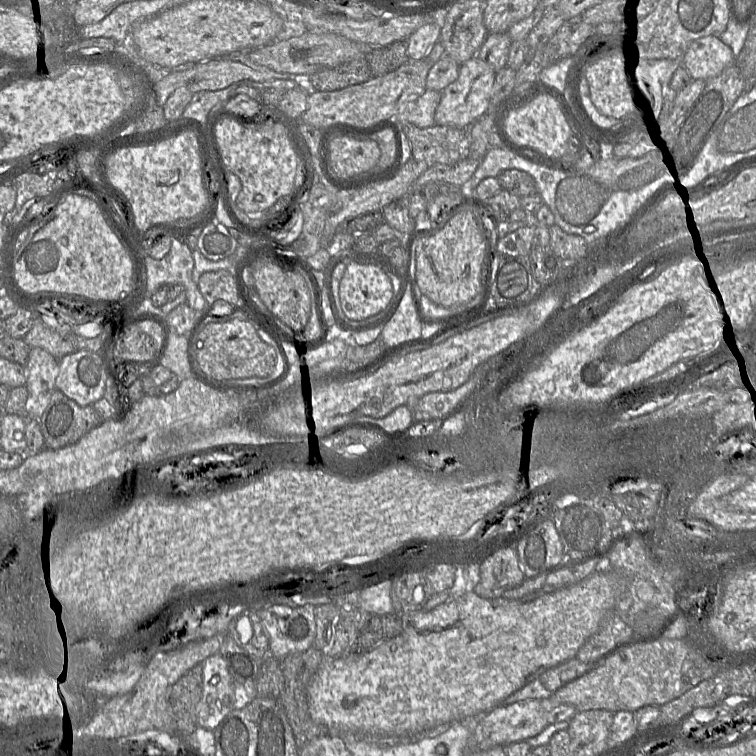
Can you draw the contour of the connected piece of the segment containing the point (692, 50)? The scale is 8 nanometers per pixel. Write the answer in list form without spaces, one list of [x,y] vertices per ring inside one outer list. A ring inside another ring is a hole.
[[[716,36],[697,39],[683,56],[683,65],[692,80],[710,80],[735,64],[736,56],[731,48]]]

